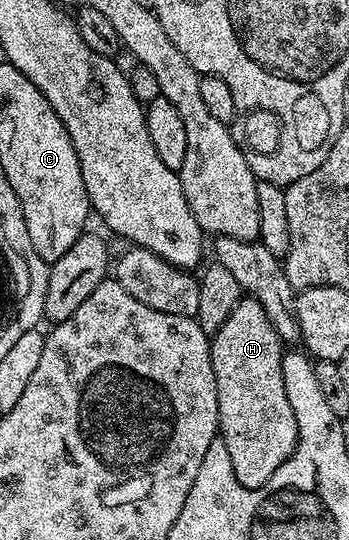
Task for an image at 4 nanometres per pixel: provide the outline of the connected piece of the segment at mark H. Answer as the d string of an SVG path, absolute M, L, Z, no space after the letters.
M242 298L231 310L231 318L212 336L209 345L211 362L215 370L217 383L217 401L219 402L219 438L225 443L225 452L231 454L231 470L244 488L258 488L287 462L287 458L297 445L297 423L295 410L287 402L287 390L283 382L283 342L271 326L263 306L257 299Z

